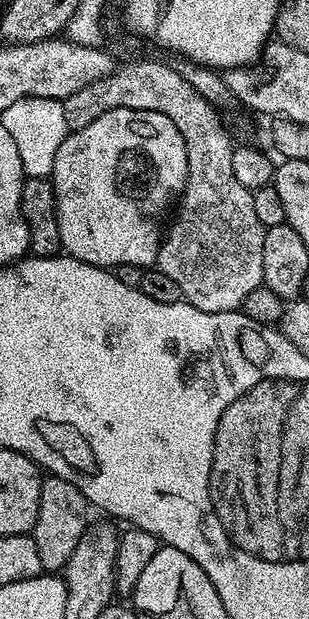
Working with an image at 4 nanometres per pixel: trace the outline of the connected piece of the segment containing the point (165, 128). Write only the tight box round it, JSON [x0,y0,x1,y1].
[49,108,187,268]

